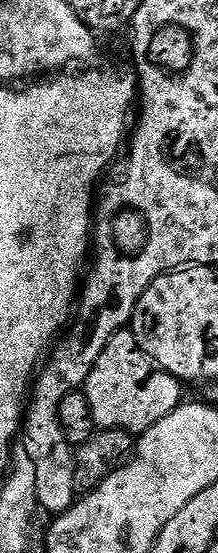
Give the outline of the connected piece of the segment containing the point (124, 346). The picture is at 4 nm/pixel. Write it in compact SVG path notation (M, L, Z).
M129 329L116 332L108 341L108 345L104 345L104 353L100 353L96 365L92 365L92 373L88 373L88 381L84 388L91 415L99 428L131 433L144 432L156 425L162 417L168 417L168 413L172 413L172 409L176 409L179 403L183 402L182 390L184 387L179 380L142 352L133 331Z

